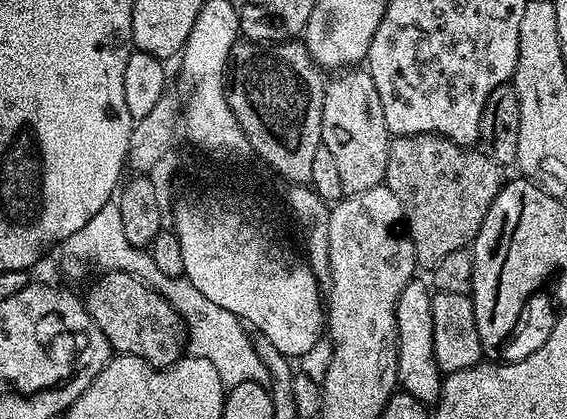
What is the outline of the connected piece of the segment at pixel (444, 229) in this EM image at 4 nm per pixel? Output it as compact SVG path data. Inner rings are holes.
M430 132L397 136L389 143L384 183L402 206L406 231L412 239L416 262L421 269L434 269L446 254L454 254L454 250L471 245L486 218L486 210L490 210L494 198L506 183L504 172L501 165L486 158L486 154L475 147L455 144L445 136L433 136Z

